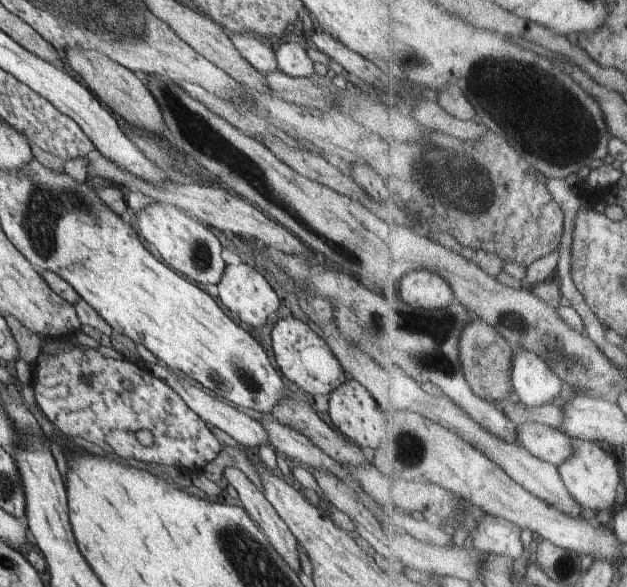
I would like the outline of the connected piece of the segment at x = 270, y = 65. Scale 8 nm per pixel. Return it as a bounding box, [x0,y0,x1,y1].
[230,33,279,75]

